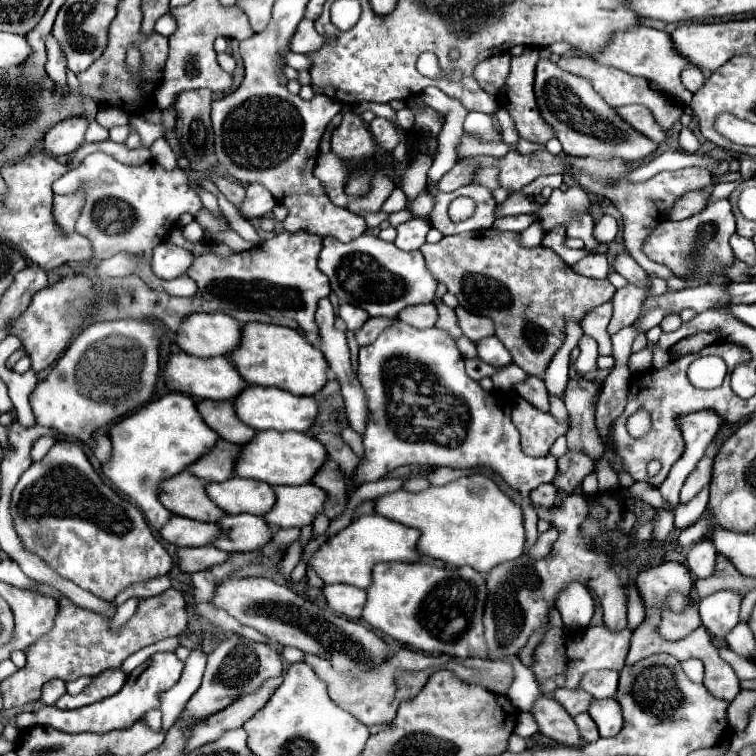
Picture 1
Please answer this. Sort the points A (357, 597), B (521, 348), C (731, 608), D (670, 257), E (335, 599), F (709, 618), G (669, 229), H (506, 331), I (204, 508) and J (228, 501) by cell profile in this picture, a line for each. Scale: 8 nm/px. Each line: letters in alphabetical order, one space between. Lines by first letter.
A E
B H
C F
D G
I
J

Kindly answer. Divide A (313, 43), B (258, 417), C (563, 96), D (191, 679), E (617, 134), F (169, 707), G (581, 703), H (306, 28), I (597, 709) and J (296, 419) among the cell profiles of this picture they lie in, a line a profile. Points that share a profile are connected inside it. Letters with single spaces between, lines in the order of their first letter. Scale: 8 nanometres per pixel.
A H
B J
C E
D F
G
I

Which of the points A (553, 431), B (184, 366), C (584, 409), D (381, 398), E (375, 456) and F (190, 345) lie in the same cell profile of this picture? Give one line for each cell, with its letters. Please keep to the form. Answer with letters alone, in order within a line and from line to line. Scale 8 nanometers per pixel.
A
B
C
D E
F

